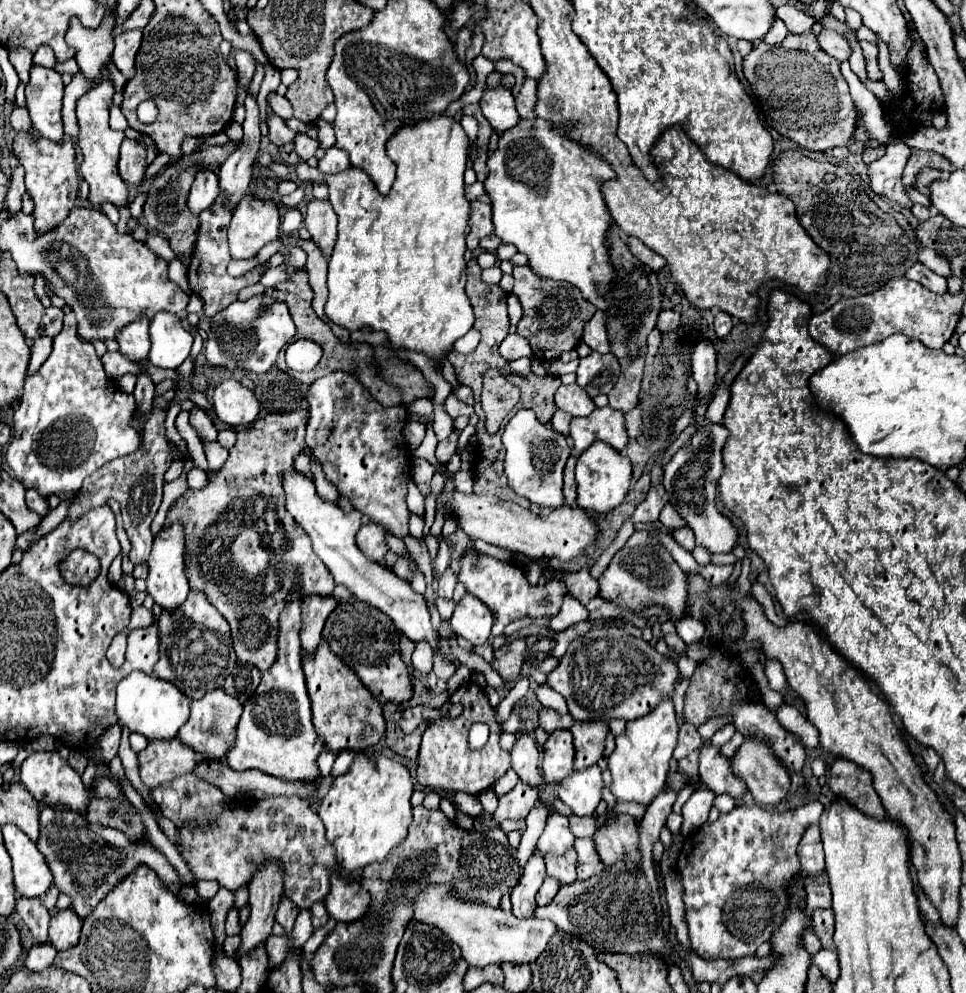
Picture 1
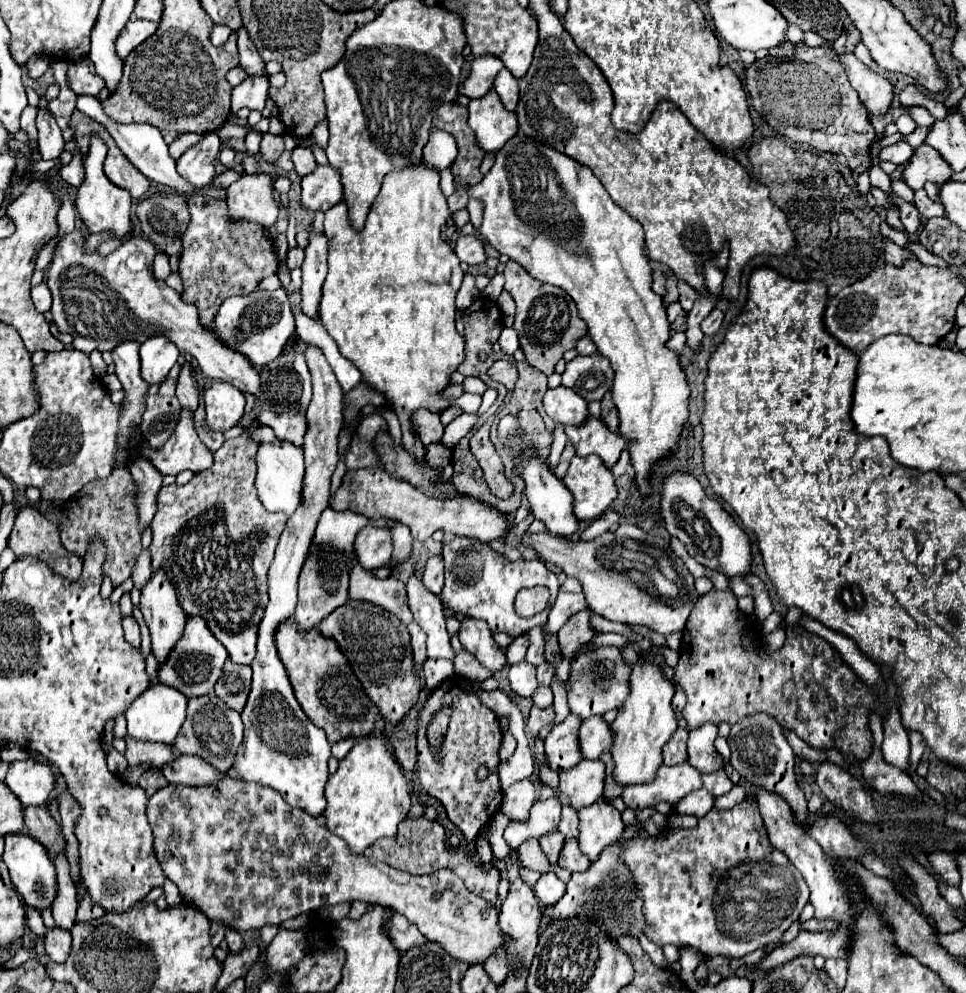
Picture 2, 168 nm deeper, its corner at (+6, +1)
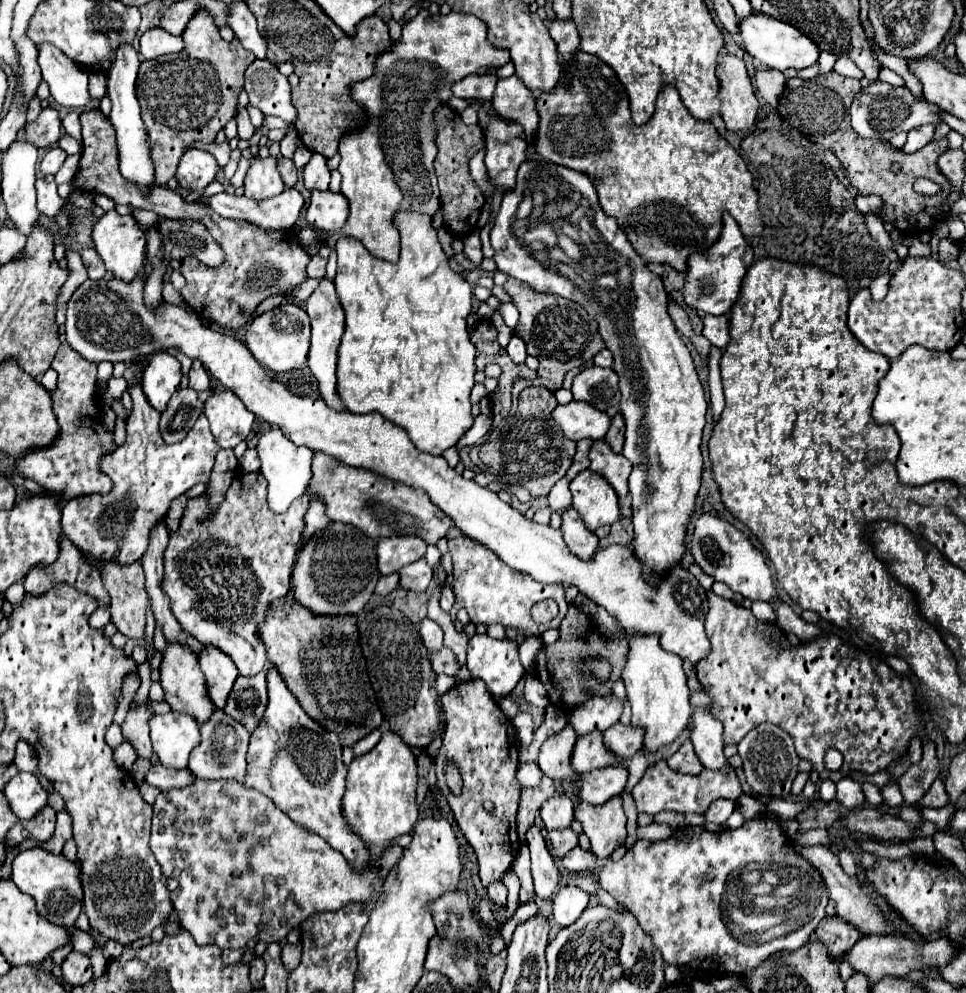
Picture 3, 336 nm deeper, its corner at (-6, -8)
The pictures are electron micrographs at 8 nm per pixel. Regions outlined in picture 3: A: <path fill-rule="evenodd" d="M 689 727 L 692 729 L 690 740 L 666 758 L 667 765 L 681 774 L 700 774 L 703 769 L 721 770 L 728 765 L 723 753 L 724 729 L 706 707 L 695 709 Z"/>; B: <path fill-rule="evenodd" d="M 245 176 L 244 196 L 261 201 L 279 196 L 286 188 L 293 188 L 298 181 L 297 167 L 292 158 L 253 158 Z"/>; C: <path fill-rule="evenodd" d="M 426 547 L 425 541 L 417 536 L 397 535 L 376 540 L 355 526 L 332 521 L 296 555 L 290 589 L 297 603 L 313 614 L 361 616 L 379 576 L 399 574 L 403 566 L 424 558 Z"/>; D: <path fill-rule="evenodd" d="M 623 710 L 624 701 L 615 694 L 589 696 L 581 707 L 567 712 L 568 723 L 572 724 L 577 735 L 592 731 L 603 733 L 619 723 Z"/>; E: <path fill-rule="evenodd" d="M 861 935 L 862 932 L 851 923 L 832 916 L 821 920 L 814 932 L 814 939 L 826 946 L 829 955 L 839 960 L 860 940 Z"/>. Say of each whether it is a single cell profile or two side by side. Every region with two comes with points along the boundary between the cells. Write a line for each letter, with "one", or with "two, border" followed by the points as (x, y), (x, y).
A: two, border (690, 740), (694, 753), (704, 768)
B: two, border (277, 160), (275, 167), (285, 189)
C: two, border (377, 540), (374, 551), (377, 571), (380, 574)
D: one
E: one

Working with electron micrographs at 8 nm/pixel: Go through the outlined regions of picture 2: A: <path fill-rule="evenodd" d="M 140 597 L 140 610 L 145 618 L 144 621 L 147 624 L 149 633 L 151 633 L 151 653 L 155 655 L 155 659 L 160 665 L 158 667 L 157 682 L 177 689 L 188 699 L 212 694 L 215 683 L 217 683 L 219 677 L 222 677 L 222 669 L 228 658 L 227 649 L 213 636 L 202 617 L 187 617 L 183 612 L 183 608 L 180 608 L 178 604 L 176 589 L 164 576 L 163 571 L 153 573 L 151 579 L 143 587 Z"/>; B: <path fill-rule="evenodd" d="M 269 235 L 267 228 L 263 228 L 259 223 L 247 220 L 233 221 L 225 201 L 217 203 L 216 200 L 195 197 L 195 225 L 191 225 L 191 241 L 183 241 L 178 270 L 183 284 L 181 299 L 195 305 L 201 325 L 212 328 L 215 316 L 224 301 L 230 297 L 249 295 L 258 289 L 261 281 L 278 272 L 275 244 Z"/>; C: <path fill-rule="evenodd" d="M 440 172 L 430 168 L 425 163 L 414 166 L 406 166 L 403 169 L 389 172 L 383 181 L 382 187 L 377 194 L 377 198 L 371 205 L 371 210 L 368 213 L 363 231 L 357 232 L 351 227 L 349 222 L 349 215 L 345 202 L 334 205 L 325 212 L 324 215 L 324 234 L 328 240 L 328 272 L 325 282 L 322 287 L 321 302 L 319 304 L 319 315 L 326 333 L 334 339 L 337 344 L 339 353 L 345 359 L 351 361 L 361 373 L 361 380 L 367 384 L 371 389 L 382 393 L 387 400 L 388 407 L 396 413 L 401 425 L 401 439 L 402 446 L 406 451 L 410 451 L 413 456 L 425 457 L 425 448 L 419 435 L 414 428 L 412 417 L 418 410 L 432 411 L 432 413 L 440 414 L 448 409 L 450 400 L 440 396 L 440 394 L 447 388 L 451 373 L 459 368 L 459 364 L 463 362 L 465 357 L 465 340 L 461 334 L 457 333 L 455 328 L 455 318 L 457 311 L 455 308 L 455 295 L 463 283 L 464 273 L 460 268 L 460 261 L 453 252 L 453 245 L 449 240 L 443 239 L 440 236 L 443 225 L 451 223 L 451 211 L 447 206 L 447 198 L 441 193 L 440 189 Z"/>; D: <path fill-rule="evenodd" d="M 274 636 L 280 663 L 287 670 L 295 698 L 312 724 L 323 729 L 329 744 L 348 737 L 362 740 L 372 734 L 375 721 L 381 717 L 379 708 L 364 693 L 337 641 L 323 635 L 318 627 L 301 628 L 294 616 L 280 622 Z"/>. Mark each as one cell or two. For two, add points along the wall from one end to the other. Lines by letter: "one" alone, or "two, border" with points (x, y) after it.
A: two, border (188, 618), (185, 621), (182, 635), (169, 653), (169, 656), (160, 666)
B: one
C: one
D: one

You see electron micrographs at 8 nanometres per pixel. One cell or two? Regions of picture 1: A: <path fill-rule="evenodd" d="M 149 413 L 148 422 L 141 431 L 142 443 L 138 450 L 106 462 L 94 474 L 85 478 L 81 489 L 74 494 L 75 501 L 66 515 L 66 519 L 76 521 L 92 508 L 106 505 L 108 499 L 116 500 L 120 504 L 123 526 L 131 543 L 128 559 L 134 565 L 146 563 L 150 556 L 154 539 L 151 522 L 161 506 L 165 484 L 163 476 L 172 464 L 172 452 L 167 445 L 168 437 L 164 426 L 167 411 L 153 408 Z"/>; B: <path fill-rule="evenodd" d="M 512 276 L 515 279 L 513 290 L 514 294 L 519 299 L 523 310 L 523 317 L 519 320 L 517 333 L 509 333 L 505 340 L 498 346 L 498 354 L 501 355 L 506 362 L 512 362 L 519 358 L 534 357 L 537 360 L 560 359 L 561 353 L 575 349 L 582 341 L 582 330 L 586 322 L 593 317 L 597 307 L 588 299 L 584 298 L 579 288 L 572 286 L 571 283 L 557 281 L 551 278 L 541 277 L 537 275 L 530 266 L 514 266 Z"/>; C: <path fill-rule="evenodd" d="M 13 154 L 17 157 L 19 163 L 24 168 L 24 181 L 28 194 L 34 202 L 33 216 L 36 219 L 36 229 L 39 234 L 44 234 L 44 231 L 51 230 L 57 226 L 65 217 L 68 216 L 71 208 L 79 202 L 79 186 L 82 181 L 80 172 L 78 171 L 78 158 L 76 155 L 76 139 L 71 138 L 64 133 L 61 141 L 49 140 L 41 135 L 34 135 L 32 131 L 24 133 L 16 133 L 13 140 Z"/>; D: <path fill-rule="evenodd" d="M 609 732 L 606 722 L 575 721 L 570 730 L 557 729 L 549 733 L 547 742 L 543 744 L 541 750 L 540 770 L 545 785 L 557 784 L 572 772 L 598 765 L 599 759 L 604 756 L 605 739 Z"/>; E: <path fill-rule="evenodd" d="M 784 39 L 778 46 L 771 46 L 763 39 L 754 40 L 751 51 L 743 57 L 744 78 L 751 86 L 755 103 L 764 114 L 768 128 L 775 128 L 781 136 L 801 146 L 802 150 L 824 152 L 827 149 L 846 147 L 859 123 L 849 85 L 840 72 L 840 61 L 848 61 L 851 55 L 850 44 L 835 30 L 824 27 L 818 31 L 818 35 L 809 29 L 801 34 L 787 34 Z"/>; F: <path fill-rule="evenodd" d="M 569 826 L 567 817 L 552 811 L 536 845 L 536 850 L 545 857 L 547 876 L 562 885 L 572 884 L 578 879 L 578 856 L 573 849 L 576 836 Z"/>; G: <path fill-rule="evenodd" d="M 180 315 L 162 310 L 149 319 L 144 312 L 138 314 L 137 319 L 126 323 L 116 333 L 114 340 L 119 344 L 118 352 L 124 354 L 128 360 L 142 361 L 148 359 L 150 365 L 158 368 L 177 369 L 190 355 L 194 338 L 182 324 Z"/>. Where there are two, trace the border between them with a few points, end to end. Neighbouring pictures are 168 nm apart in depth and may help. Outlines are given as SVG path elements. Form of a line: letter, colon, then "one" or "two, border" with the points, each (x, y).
A: one
B: two, border (517, 333), (528, 342), (533, 356)
C: one
D: two, border (570, 730), (574, 750), (572, 771)
E: two, border (816, 35), (817, 44), (830, 56), (839, 61)
F: two, border (572, 848), (561, 854), (548, 854), (544, 856)
G: two, border (150, 319), (147, 328), (150, 342), (148, 358)

